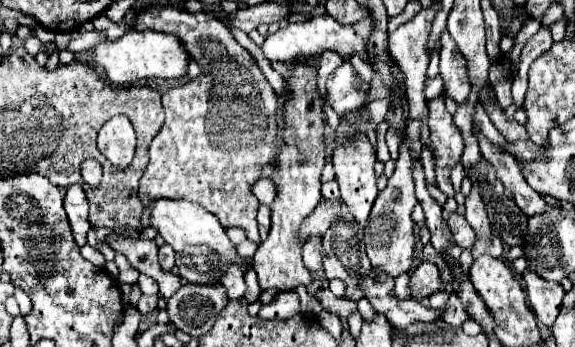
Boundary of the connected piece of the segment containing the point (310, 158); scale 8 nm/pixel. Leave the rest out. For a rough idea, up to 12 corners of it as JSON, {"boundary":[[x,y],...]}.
{"boundary":[[315,72],[287,82],[285,148],[271,178],[271,232],[255,252],[261,290],[315,276],[301,222],[321,200],[325,164]]}

